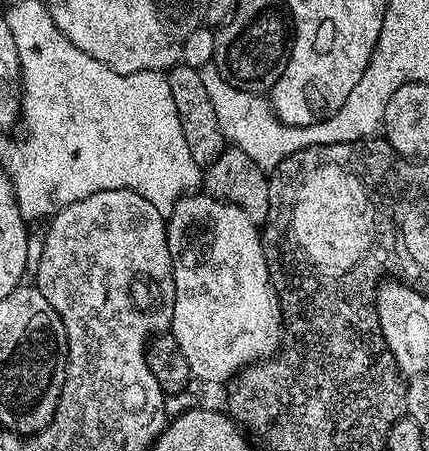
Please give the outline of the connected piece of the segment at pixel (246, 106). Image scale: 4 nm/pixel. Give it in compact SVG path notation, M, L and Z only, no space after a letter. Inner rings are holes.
M214 74L211 79L211 91L215 96L213 104L219 117L219 129L225 132L228 142L236 145L239 150L249 153L251 158L257 160L257 163L264 169L276 169L280 163L291 153L299 153L309 147L309 133L311 125L289 125L280 123L277 115L273 112L273 104L264 94L256 91L244 91L235 85L231 85L221 75Z

